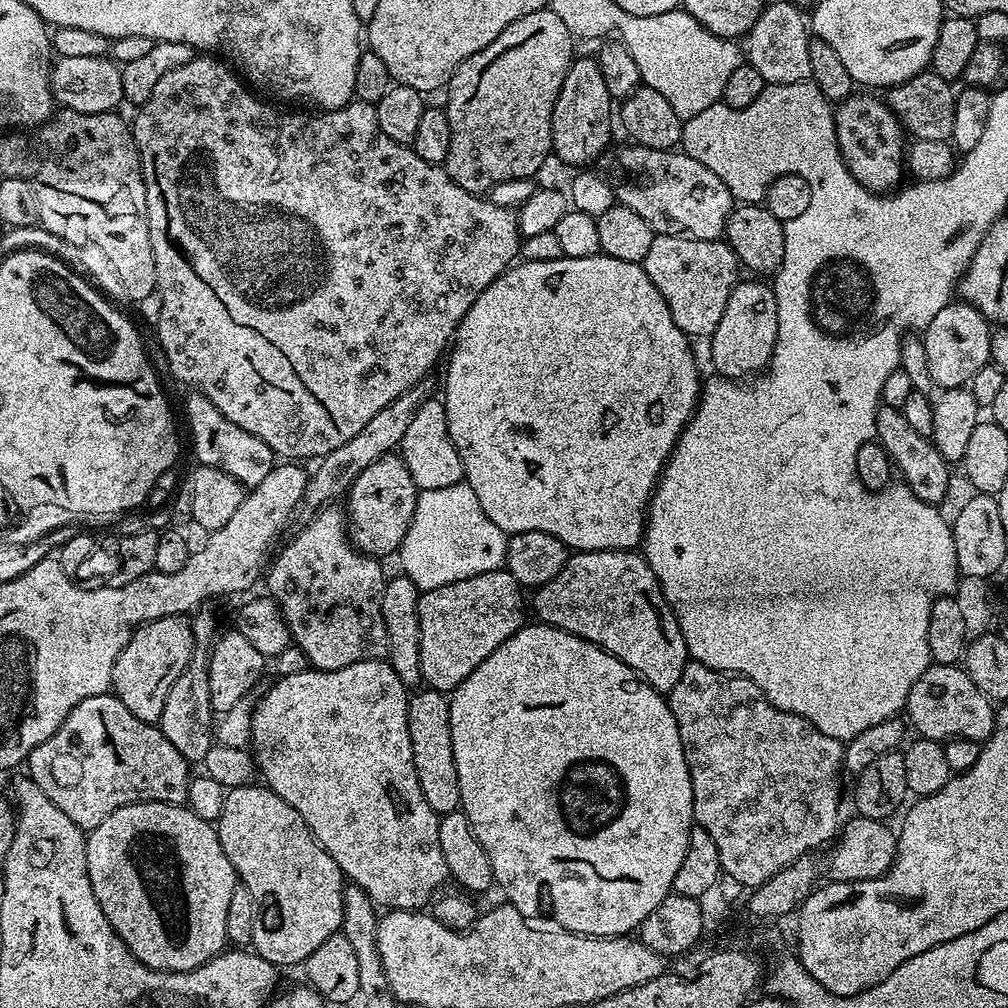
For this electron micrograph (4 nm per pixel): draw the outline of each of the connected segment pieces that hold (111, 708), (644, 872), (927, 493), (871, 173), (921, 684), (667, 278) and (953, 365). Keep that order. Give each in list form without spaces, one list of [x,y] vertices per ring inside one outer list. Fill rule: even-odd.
[[[105,694],[86,698],[70,710],[68,717],[42,742],[42,746],[34,746],[26,761],[27,775],[32,777],[42,794],[70,818],[78,827],[91,830],[122,806],[139,804],[153,800],[159,804],[184,804],[188,798],[190,781],[190,764],[170,744],[156,724],[145,724],[120,701],[115,694]]]
[[[528,622],[525,623],[523,628],[519,628],[513,636],[506,638],[506,642],[502,642],[502,646],[498,646],[498,650],[494,650],[494,654],[490,654],[490,658],[486,658],[486,662],[482,662],[482,666],[478,666],[474,670],[474,674],[467,676],[450,693],[448,709],[450,710],[450,738],[454,746],[454,766],[458,766],[460,808],[466,814],[478,842],[482,842],[482,850],[486,850],[486,858],[490,858],[490,870],[495,887],[497,889],[500,887],[504,891],[504,896],[508,899],[505,901],[515,908],[521,917],[529,918],[528,916],[539,914],[540,907],[544,904],[544,895],[548,892],[548,900],[552,903],[552,916],[560,923],[557,925],[563,931],[577,932],[587,936],[627,936],[635,933],[641,922],[646,918],[646,914],[650,914],[650,910],[657,908],[658,902],[662,902],[662,898],[666,898],[672,892],[674,874],[678,874],[678,870],[682,866],[682,858],[686,858],[688,835],[694,827],[692,819],[692,779],[686,762],[686,754],[682,750],[682,738],[678,738],[678,722],[674,722],[674,714],[670,710],[667,699],[661,693],[654,691],[637,672],[630,670],[630,666],[626,666],[626,662],[614,658],[614,654],[602,650],[594,642],[584,640],[580,636],[575,636],[566,630],[555,628],[549,624]]]
[[[881,403],[876,409],[876,434],[875,439],[888,451],[888,456],[892,459],[895,471],[902,475],[903,483],[908,485],[908,489],[918,498],[922,498],[928,504],[939,505],[940,499],[948,492],[948,483],[952,476],[948,473],[949,461],[938,454],[938,450],[932,444],[931,439],[922,434],[917,434],[910,422],[906,422],[903,411],[892,408],[890,405]]]
[[[853,94],[839,101],[835,109],[838,146],[850,174],[872,192],[888,194],[901,187],[900,179],[906,176],[906,129],[899,118],[888,109],[879,95]]]
[[[929,664],[927,670],[922,674],[922,678],[918,678],[918,682],[914,682],[914,686],[910,686],[906,705],[906,720],[911,731],[913,728],[917,737],[941,742],[950,740],[983,742],[987,740],[989,734],[996,729],[996,714],[997,709],[994,707],[993,701],[988,700],[986,694],[982,694],[982,690],[978,690],[978,686],[974,686],[974,682],[970,682],[968,673],[964,671],[963,667],[955,664]]]
[[[653,235],[650,251],[643,260],[644,269],[658,286],[658,294],[670,306],[670,318],[690,338],[711,338],[718,330],[718,321],[726,311],[726,298],[738,283],[738,261],[734,250],[723,239],[695,240],[685,236]]]
[[[953,302],[938,310],[937,316],[922,330],[927,365],[934,382],[942,389],[963,388],[971,382],[974,374],[991,361],[992,333],[989,321],[973,304]]]

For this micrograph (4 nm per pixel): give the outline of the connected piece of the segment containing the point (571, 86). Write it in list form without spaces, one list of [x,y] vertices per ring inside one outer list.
[[[588,56],[573,59],[564,79],[562,90],[554,102],[552,115],[552,152],[564,164],[588,166],[608,148],[612,140],[614,101],[606,90],[606,78],[600,69],[599,59]]]

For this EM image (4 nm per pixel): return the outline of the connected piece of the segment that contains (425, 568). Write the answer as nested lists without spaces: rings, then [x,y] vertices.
[[[461,482],[417,495],[414,518],[398,559],[404,567],[401,568],[403,575],[408,576],[421,592],[429,592],[462,578],[474,578],[474,574],[501,571],[507,545],[508,536],[486,518],[486,510],[478,506],[474,490],[470,490],[467,482]]]

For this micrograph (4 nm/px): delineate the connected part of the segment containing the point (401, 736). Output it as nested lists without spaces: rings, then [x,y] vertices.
[[[387,659],[367,660],[366,662],[354,662],[354,666],[342,666],[342,670],[334,670],[333,672],[321,672],[319,670],[307,670],[308,672],[292,672],[289,676],[284,676],[264,697],[258,700],[255,705],[255,711],[252,713],[252,737],[251,747],[254,749],[254,764],[264,775],[263,783],[271,792],[278,794],[278,798],[285,800],[290,806],[294,806],[294,810],[298,810],[298,814],[306,822],[306,826],[314,834],[314,838],[328,851],[330,858],[334,858],[334,862],[338,862],[338,866],[344,871],[345,877],[351,883],[357,884],[362,890],[366,890],[366,894],[372,899],[372,903],[384,910],[424,910],[431,905],[434,897],[445,887],[444,883],[449,883],[448,867],[446,866],[446,858],[442,858],[442,845],[438,843],[438,826],[440,825],[440,817],[434,810],[430,810],[430,802],[426,802],[426,798],[422,798],[422,786],[418,786],[418,774],[414,770],[414,762],[412,761],[412,743],[410,742],[410,726],[408,725],[408,701],[410,699],[409,689],[398,678],[398,674],[394,674],[392,665]]]

